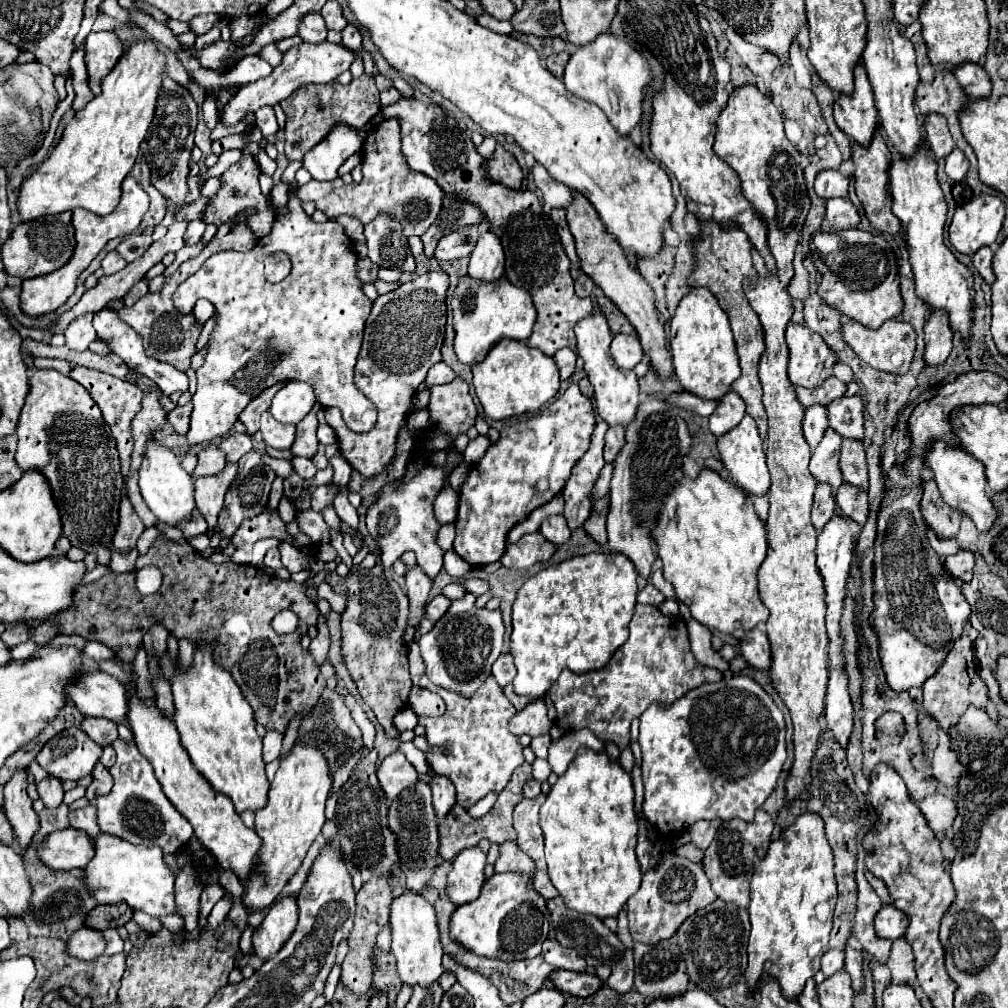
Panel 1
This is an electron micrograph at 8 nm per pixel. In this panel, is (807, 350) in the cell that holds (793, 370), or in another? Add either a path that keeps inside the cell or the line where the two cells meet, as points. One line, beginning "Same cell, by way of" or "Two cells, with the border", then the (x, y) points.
Same cell, by way of (799, 371)

